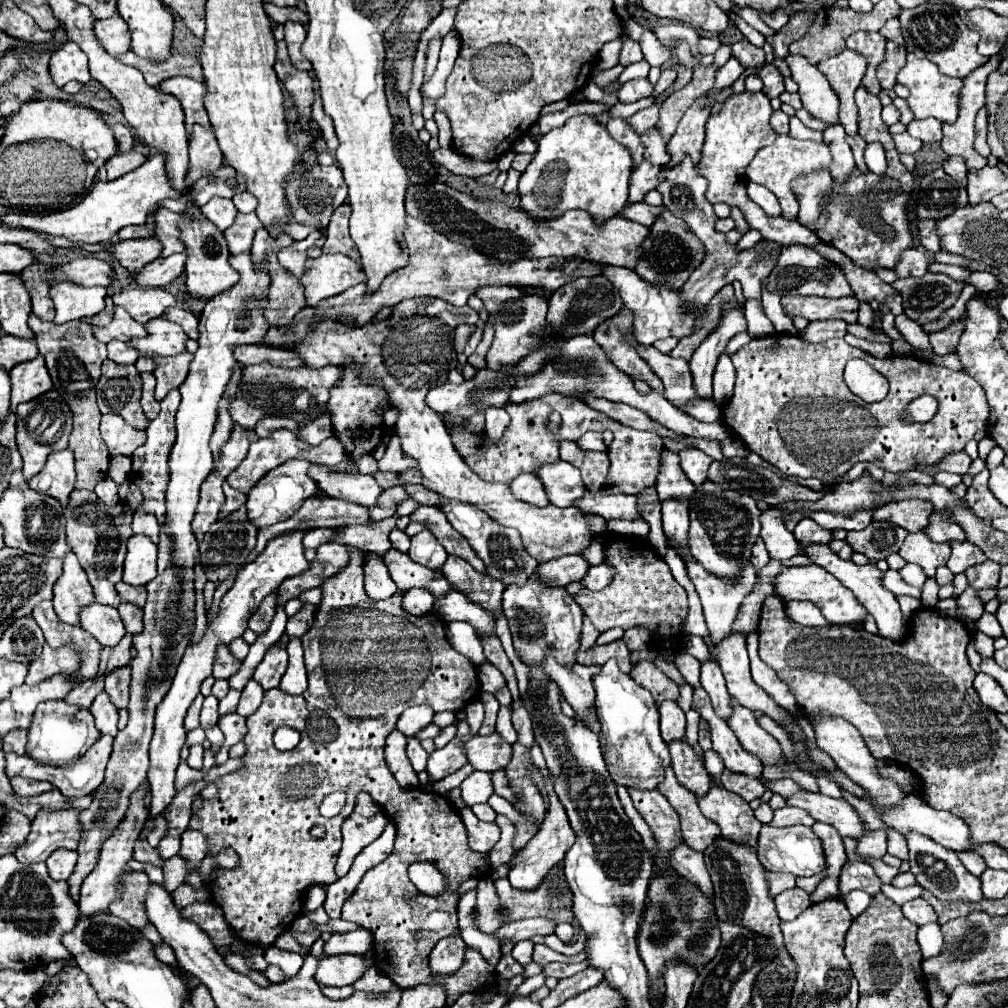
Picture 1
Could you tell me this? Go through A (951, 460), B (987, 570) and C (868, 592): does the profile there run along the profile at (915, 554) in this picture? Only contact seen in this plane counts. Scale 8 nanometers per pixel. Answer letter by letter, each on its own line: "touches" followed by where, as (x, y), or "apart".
A: apart
B: apart
C: apart

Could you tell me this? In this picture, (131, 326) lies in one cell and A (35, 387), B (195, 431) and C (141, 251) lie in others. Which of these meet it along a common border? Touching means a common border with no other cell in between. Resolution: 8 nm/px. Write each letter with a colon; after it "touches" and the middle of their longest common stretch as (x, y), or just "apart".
A: apart
B: apart
C: apart

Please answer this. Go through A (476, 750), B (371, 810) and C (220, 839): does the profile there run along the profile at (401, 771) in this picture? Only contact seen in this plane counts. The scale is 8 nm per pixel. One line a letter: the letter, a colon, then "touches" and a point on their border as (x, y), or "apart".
A: apart
B: apart
C: touches (390, 767)

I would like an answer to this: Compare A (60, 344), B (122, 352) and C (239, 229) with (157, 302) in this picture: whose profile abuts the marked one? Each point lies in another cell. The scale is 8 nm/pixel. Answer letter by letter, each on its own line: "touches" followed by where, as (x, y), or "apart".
A: apart
B: apart
C: apart

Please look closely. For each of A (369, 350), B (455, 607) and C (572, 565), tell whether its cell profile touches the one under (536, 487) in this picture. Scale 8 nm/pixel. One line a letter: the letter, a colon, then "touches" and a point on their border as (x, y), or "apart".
A: touches (525, 501)
B: apart
C: apart

